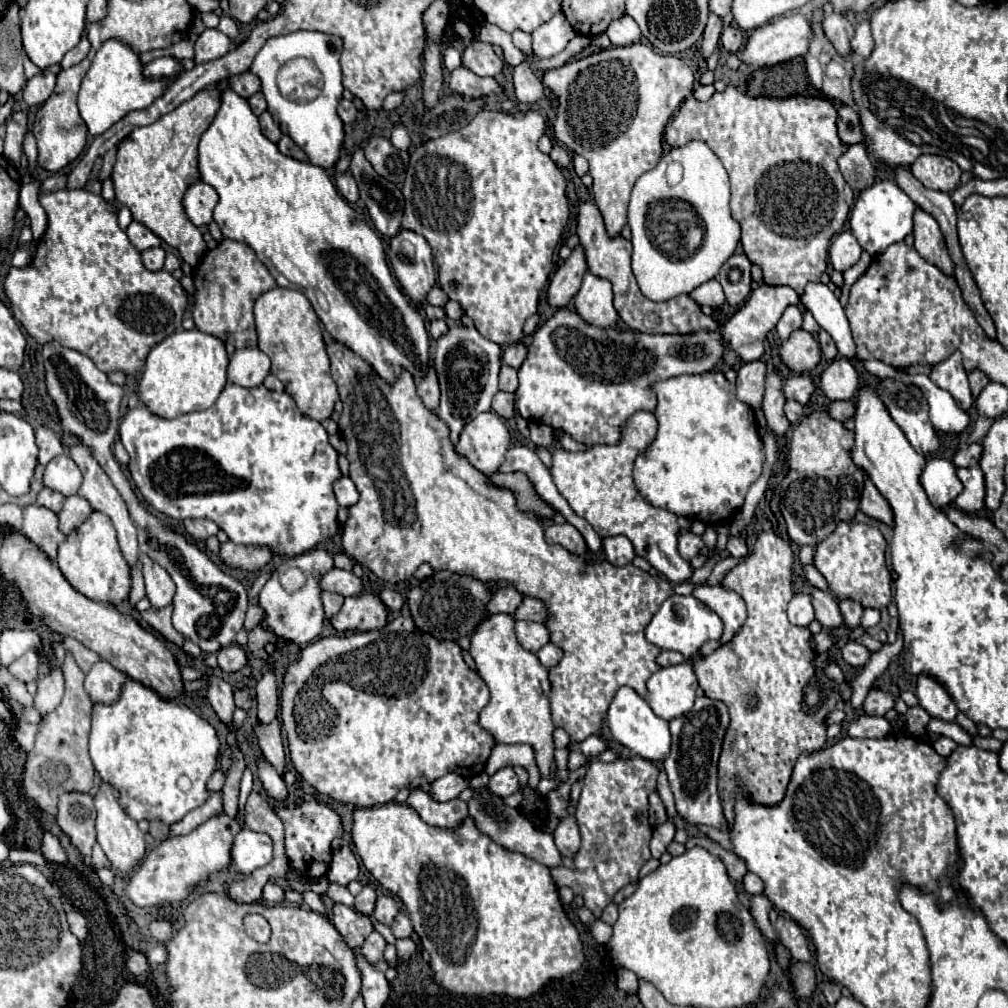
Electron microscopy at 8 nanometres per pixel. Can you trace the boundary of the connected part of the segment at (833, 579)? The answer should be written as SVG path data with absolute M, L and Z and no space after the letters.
M840 523L832 535L816 545L814 567L824 575L838 597L852 597L864 607L882 609L892 601L892 573L886 565L886 539L876 527L864 523Z

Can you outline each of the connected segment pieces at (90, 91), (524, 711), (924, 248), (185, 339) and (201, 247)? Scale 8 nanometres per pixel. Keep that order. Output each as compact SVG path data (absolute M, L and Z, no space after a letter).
M110 39L98 49L90 71L82 81L78 93L78 111L88 127L88 133L96 137L102 135L106 129L110 129L116 121L120 121L130 111L148 107L156 97L164 93L164 89L166 89L166 81L142 79L142 63L138 61L138 55L128 45Z
M508 613L490 615L478 625L470 639L470 655L476 663L478 675L490 689L490 703L480 713L480 725L494 735L498 743L528 743L534 747L536 763L542 775L550 775L552 767L552 717L548 703L548 669L538 661L538 657L526 651L514 631L514 617Z
M922 209L914 211L914 247L926 261L934 263L944 273L952 275L954 265L948 257L940 227L938 227L936 219Z
M198 329L177 331L152 347L148 353L146 367L138 385L140 401L148 405L152 413L166 419L208 409L214 405L226 385L226 371L228 353L222 339Z
M228 81L198 91L192 99L184 101L172 113L166 113L166 117L160 117L156 123L136 127L120 143L116 165L110 173L118 203L130 209L134 221L146 225L170 247L178 249L184 263L192 267L196 267L206 253L206 243L198 227L188 221L182 209L182 195L200 177L196 167L196 147L200 135L208 129L220 107L220 89L224 87L228 87Z

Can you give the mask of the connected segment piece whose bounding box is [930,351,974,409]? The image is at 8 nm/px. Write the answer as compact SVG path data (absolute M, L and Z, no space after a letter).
M952 353L946 361L938 363L932 367L930 379L944 391L948 391L954 401L958 401L960 409L970 409L974 399L970 395L970 385L968 385L968 377L966 371L962 367L962 357L960 353Z

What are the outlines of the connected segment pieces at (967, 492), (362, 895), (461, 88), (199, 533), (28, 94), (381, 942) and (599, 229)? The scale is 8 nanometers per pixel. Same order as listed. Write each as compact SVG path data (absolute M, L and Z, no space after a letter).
M966 467L956 471L964 491L956 497L956 507L964 513L976 513L984 507L984 475L980 467Z
M364 887L358 895L356 895L356 901L354 901L354 909L362 915L372 915L374 911L374 905L376 905L376 893L372 887Z
M464 65L452 71L450 89L462 97L488 97L502 91L494 77L478 77Z
M184 519L184 527L194 539L202 539L202 541L218 533L218 525L208 519Z
M40 71L32 77L24 87L24 103L26 105L42 105L54 91L56 73L54 71Z
M372 931L364 942L364 955L370 959L371 963L377 963L383 959L386 946L387 943L382 935L378 931Z
M580 201L576 205L578 209L578 237L580 245L586 253L588 269L604 279L610 279L614 285L614 307L620 315L620 319L636 331L642 333L692 333L700 329L718 329L718 323L704 315L700 305L690 295L678 295L670 301L656 303L642 295L638 289L638 283L634 279L634 273L630 269L630 255L632 255L632 243L624 239L622 235L610 237L604 225L604 217L594 201Z

